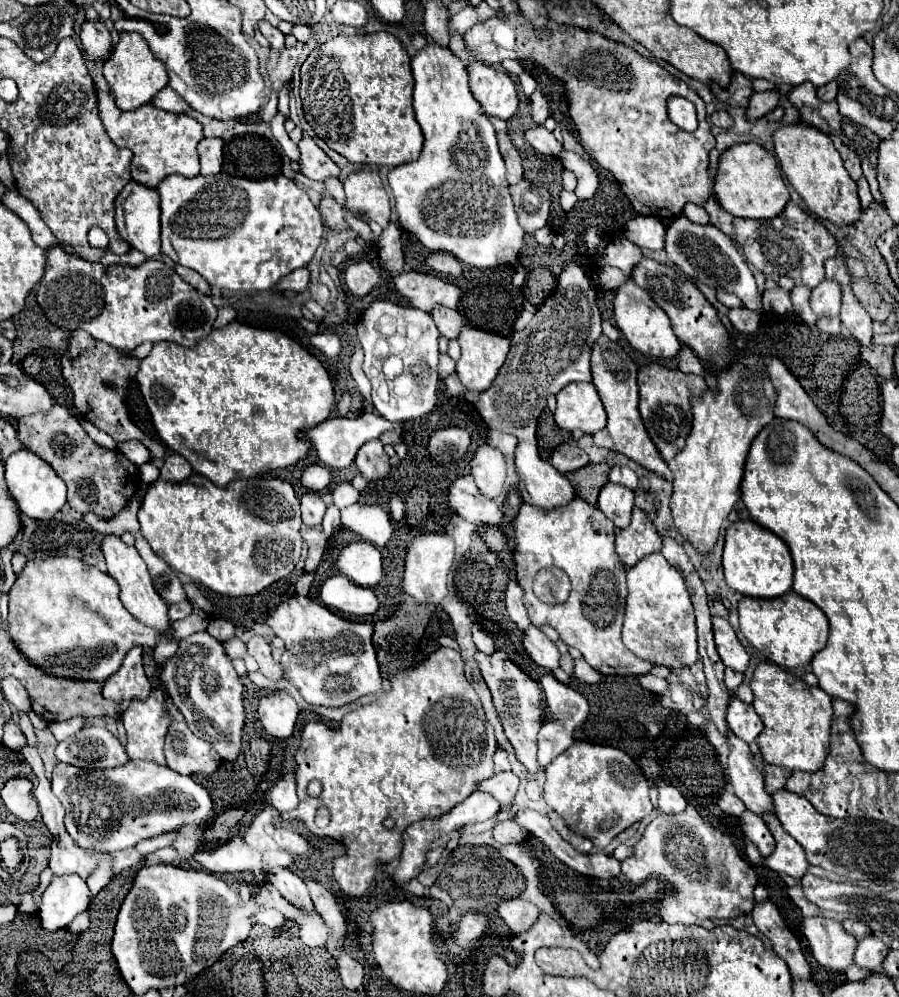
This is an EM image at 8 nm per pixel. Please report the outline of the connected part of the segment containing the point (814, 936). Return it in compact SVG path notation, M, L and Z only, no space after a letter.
M803 918L803 934L809 940L815 960L827 970L845 970L853 964L855 938L845 934L843 926L833 918Z

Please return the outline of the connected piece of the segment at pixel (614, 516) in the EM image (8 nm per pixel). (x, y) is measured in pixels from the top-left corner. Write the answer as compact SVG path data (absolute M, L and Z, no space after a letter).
M605 484L601 488L597 508L617 526L627 528L631 522L631 510L633 510L633 492L629 488L623 488L621 484Z

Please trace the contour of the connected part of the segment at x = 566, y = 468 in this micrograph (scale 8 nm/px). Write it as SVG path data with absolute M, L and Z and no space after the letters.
M571 442L571 444L559 444L559 446L553 450L549 462L551 462L561 474L567 474L567 472L579 470L579 468L583 468L585 464L589 464L589 458L587 458L587 454L585 454L583 450L577 448L577 444Z

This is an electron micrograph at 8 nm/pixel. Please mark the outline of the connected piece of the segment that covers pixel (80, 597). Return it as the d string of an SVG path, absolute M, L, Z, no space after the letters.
M54 556L27 562L21 576L11 586L9 598L9 628L11 640L33 662L53 676L77 678L77 680L107 680L119 670L125 654L133 646L155 648L159 632L141 624L127 612L119 600L119 584L95 566L87 566L77 558Z

